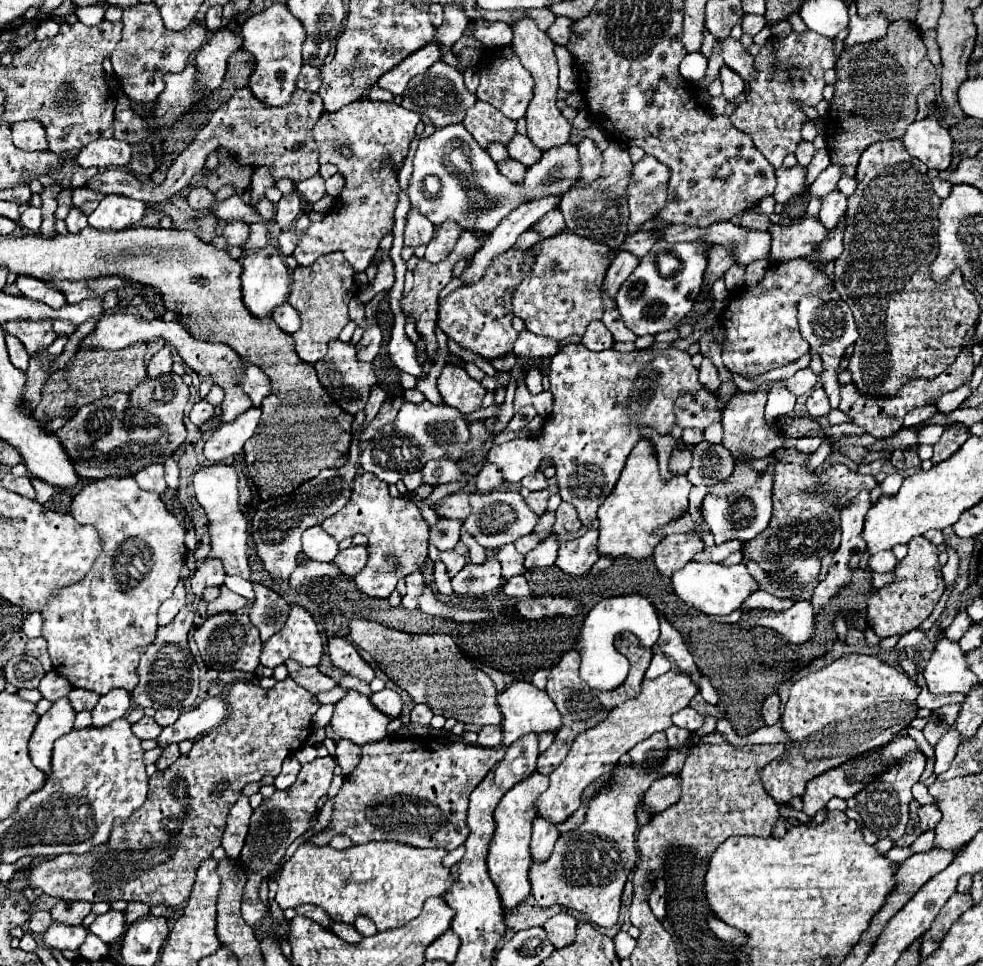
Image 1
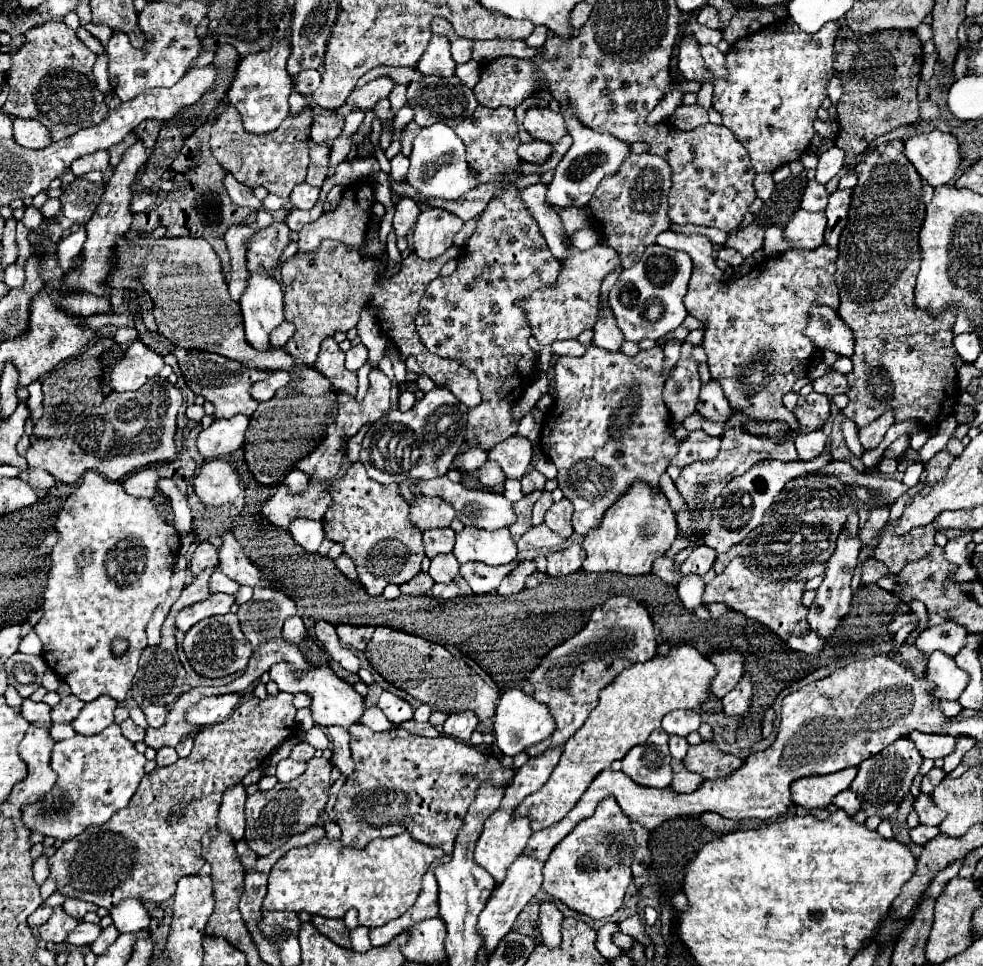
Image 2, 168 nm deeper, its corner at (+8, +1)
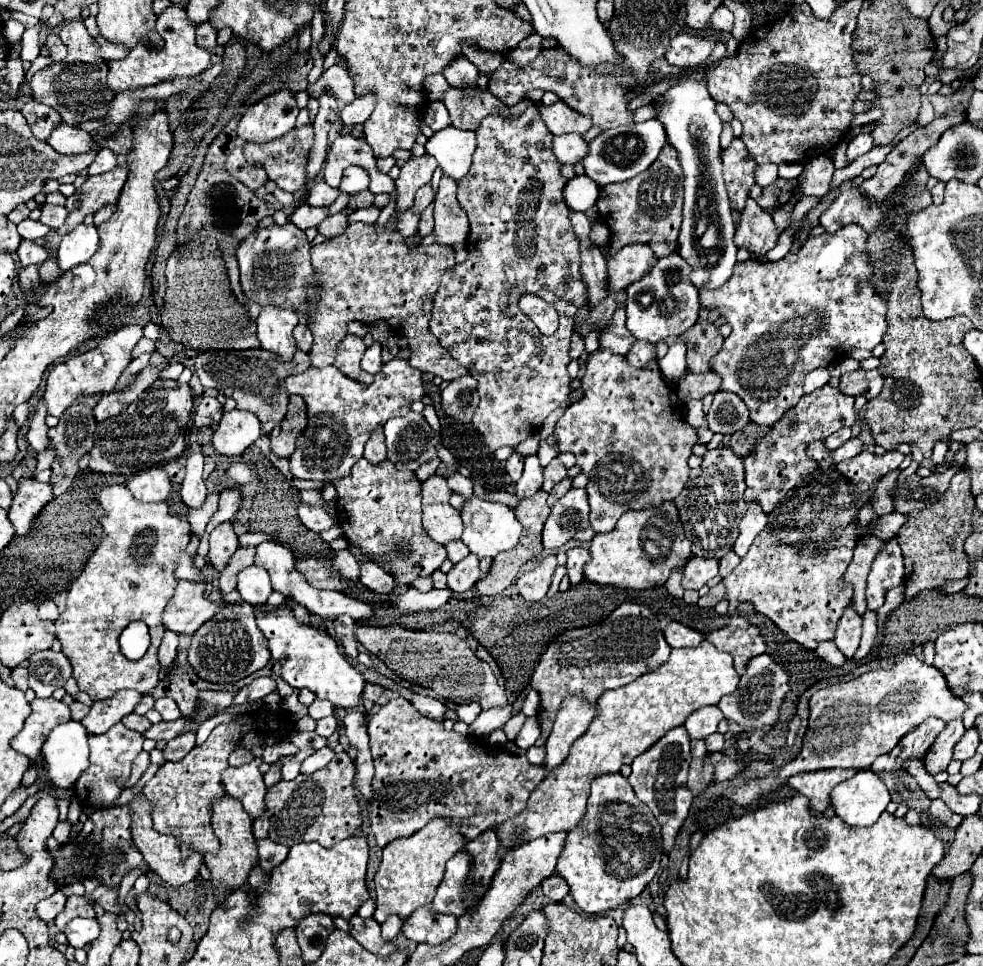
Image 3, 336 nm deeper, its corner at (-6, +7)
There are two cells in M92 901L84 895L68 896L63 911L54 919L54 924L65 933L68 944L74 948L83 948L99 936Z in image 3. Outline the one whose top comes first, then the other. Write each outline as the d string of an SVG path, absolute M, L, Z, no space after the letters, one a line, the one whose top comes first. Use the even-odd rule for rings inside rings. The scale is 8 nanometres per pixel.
M84 895L68 896L63 911L54 919L54 924L60 931L66 929L66 924L74 918L96 918L92 901Z
M74 918L68 924L63 933L67 937L68 944L74 948L83 948L91 940L99 936L99 923L96 918Z

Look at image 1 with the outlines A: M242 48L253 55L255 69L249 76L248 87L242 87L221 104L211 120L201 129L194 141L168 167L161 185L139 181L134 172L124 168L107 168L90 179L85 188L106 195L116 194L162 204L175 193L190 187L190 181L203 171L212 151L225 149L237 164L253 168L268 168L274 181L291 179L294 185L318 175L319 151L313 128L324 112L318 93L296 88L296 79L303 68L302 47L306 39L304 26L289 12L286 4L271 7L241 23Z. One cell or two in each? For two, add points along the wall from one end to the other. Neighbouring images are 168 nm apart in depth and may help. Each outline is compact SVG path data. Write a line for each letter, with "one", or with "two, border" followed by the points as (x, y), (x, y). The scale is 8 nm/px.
A: two, border (248, 86), (252, 94), (268, 107), (279, 107), (286, 103), (296, 88)

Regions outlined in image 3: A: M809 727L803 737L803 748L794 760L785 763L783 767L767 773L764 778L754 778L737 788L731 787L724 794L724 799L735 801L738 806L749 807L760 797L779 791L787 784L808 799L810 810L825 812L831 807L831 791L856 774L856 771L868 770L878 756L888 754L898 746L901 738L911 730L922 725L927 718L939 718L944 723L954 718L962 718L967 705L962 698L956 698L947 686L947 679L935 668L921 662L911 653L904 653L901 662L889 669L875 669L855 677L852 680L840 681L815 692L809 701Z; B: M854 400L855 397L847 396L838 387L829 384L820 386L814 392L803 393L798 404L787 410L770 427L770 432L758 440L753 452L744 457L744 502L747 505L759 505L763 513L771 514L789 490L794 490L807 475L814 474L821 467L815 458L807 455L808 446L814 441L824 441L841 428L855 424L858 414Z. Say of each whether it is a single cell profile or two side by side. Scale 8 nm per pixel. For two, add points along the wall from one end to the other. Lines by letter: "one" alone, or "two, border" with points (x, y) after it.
A: two, border (856, 770), (854, 768), (835, 767), (801, 771), (795, 773), (786, 783)
B: one

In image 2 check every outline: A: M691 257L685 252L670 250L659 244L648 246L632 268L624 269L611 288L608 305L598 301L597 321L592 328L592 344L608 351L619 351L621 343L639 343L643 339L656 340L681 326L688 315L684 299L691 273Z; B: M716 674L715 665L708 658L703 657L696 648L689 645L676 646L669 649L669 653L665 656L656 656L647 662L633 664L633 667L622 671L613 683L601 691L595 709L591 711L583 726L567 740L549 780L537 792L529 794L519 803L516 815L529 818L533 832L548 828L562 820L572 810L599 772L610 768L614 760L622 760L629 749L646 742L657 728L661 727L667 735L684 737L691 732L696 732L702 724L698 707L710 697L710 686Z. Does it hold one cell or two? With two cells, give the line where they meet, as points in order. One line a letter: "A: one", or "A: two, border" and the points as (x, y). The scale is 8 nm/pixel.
A: two, border (608, 305), (612, 310), (616, 325), (620, 329), (624, 340)
B: two, border (697, 709), (673, 709), (661, 719), (661, 726)

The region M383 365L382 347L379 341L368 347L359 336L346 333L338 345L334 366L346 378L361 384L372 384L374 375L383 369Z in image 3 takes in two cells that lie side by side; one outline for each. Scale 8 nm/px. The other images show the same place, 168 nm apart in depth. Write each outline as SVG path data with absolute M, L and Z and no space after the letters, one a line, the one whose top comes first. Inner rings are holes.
M346 333L345 338L338 345L334 366L346 378L351 378L351 380L356 380L356 382L360 382L361 384L372 384L374 375L365 372L361 366L367 347L359 336Z
M375 341L363 355L361 366L365 372L371 375L379 373L383 369L384 362L382 362L382 347L379 341Z

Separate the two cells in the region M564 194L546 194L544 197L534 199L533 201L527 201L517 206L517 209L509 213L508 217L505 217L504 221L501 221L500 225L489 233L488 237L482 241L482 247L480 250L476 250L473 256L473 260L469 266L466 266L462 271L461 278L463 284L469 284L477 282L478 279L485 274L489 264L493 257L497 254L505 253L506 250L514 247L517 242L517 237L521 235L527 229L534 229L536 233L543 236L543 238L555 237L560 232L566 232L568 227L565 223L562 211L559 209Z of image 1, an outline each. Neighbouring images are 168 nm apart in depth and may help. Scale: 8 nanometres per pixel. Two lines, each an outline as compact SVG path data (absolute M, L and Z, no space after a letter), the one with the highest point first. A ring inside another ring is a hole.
M563 193L546 194L544 197L518 205L517 209L509 213L509 216L482 241L482 247L479 251L476 250L471 264L462 271L462 283L474 283L481 279L493 257L514 247L517 237L532 228L546 213L559 208L563 198Z
M559 208L546 213L541 220L532 226L536 233L543 238L555 237L560 232L566 232L568 227L565 223L562 211Z

